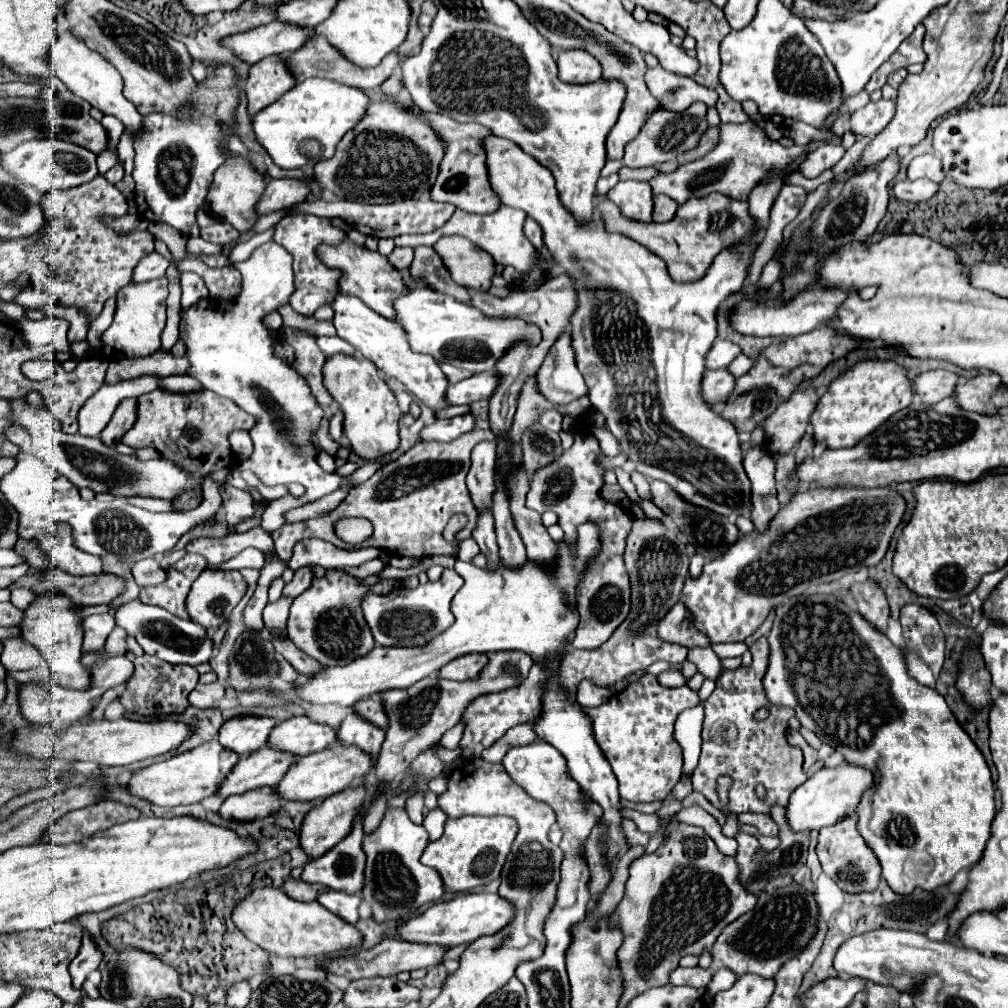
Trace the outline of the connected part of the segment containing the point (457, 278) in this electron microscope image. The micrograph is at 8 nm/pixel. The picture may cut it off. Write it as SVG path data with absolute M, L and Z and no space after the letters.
M442 236L432 248L440 254L454 282L460 286L470 284L470 288L478 288L482 292L490 288L494 260L488 252L462 236Z

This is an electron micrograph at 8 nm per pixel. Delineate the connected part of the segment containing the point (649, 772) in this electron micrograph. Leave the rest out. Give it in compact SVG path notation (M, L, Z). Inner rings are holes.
M644 674L638 682L614 694L608 702L596 708L582 708L582 712L592 718L594 738L620 782L620 796L624 800L664 800L672 790L672 780L680 780L682 748L674 740L674 722L682 710L696 704L698 694L688 686L664 688L658 684L656 676Z

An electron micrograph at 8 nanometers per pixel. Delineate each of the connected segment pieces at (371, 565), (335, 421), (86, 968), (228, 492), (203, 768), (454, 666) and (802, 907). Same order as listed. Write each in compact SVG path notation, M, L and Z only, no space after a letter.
M374 558L374 560L368 560L368 562L360 564L360 566L354 566L354 568L340 568L340 570L346 572L346 574L350 572L350 574L356 576L356 578L366 578L366 576L378 574L382 568L384 568L384 562L378 560L378 558Z
M334 412L334 416L332 416L332 420L330 420L330 428L328 428L328 432L330 432L330 436L334 438L334 442L342 442L342 412Z
M84 930L84 940L82 940L82 948L78 952L78 956L72 960L70 964L70 974L74 980L76 988L82 988L86 976L96 970L100 966L100 962L104 960L102 950L98 948L98 944L92 940L92 936L88 934L88 930Z
M228 483L220 487L220 495L226 510L226 522L230 530L234 530L234 526L255 513L251 495L244 492Z
M218 740L202 744L184 754L172 756L164 762L156 762L144 770L138 770L130 782L128 790L152 804L158 806L180 806L180 804L196 804L208 796L218 794L222 782L232 772L238 762L238 754L230 748L224 748Z
M470 654L470 656L458 656L458 660L448 662L438 670L438 676L450 678L450 680L470 680L470 676L478 676L482 670L482 664L486 664L484 654Z
M790 884L786 888L776 890L774 894L762 892L754 910L746 916L734 920L722 930L722 936L714 942L710 954L712 960L732 970L736 976L742 974L758 974L762 978L774 978L774 972L814 936L814 916L818 912L818 904L812 892L806 892L798 884Z

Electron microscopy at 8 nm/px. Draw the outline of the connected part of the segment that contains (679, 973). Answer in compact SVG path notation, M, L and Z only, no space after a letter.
M676 968L672 974L670 974L670 984L686 984L686 986L694 986L698 990L706 990L710 978L712 978L714 970L708 968L708 970L702 970L702 968Z

